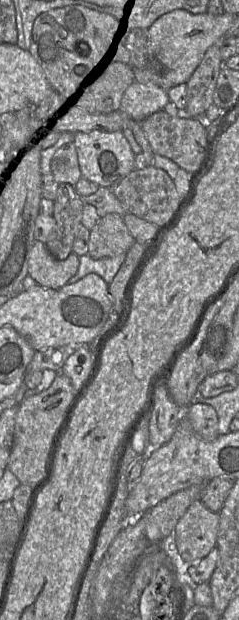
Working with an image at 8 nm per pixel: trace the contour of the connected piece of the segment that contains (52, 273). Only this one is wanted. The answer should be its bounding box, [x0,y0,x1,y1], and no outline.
[28,240,79,289]

